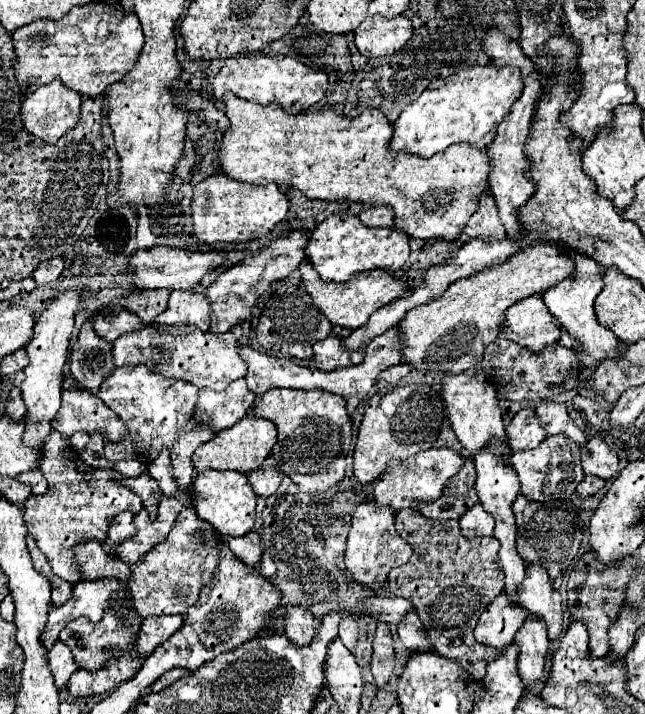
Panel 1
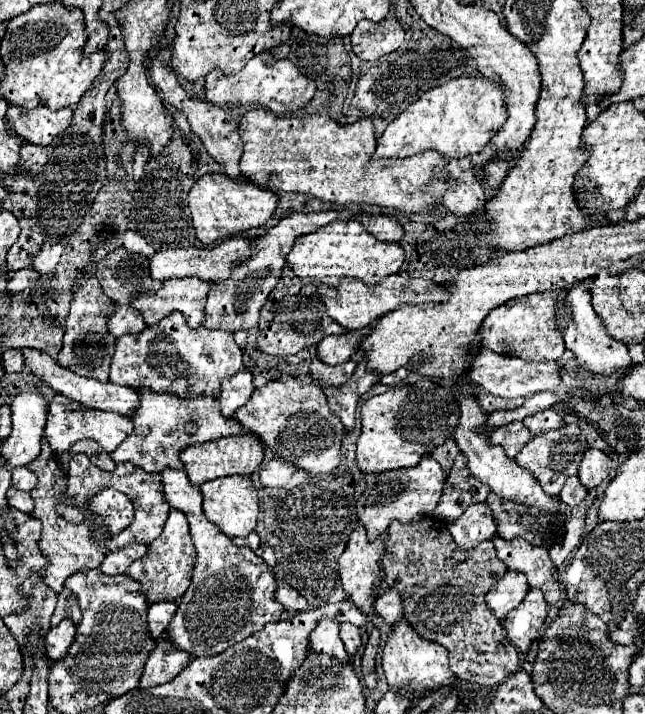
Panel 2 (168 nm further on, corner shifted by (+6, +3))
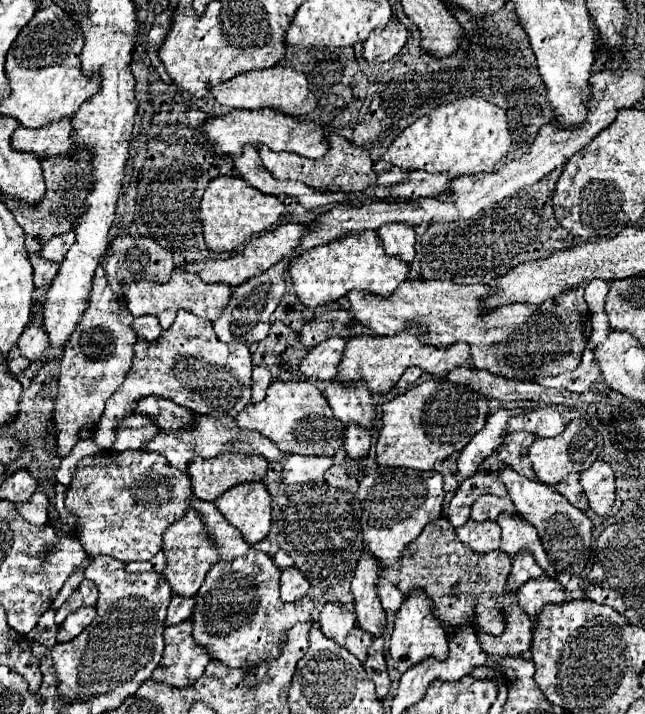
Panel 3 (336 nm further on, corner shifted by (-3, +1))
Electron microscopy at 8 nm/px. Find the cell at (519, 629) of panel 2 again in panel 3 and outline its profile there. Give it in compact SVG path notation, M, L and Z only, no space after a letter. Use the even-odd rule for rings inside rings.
M542 575L540 579L530 579L528 583L520 585L516 589L516 599L518 599L518 605L524 607L524 611L530 615L530 619L536 621L544 605L564 603L566 591L558 581L548 579L548 575Z

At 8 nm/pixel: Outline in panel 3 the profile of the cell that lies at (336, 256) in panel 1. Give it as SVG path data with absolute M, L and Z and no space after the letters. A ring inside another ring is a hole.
M364 231L360 235L348 235L340 241L304 251L296 259L292 259L288 273L294 283L298 299L306 307L318 307L338 301L354 289L390 297L396 291L396 287L406 279L408 265L384 253L382 239L376 231Z

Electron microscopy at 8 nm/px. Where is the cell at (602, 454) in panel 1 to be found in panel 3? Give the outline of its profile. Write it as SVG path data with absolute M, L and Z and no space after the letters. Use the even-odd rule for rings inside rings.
M594 461L584 473L580 473L580 485L588 497L590 509L604 517L614 503L614 473L604 461Z

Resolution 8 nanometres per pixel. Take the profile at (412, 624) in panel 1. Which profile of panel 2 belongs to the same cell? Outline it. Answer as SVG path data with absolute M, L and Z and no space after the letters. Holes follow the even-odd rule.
M387 591L381 597L377 597L375 601L375 611L385 619L387 625L395 625L401 617L403 617L403 601L399 597L399 593L395 591Z

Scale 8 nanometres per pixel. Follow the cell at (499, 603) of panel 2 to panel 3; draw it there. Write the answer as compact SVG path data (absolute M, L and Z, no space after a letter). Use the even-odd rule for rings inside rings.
M520 551L520 555L514 557L512 561L512 573L508 577L508 589L514 593L522 583L534 579L534 577L542 577L544 569L534 563L532 555L528 555L528 551Z

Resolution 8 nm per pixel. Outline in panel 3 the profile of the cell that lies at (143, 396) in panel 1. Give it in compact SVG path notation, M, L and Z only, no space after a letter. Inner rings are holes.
M196 415L190 429L184 431L160 431L146 447L144 451L156 451L168 459L168 463L180 471L186 471L188 463L196 457L212 459L222 453L242 453L242 455L262 455L268 463L282 461L284 453L278 451L278 447L264 435L248 429L240 429L236 421L228 415L222 417L208 417L208 415Z

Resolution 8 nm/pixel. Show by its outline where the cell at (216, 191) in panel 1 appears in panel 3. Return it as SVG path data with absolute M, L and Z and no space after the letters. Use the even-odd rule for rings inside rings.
M216 177L208 183L200 201L200 219L204 225L204 241L212 251L234 251L254 235L272 229L278 217L284 213L284 205L262 191L250 187L240 177Z

